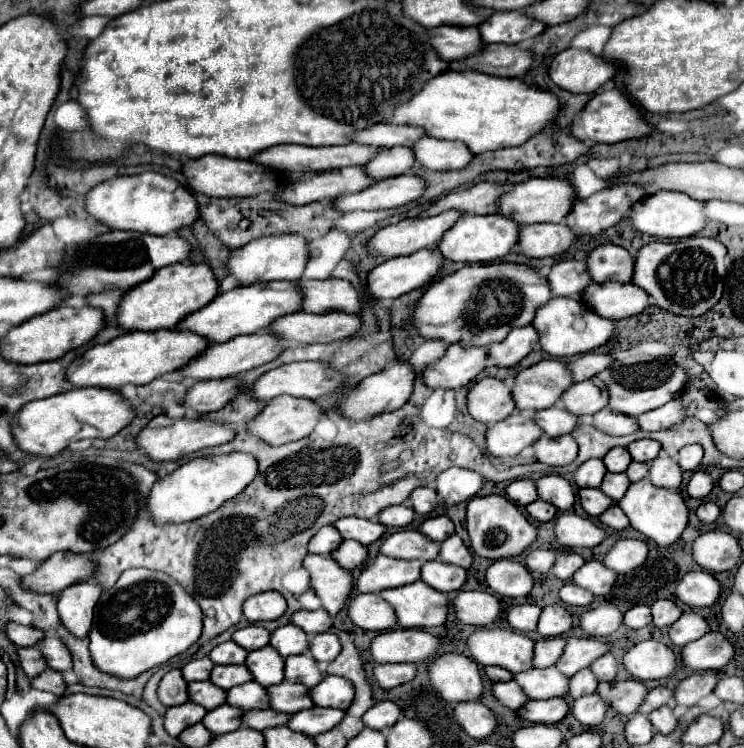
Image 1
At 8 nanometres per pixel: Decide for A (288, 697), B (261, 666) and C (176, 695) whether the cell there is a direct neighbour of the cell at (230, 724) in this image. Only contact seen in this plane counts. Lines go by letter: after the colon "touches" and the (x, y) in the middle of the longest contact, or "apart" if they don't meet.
A: apart
B: apart
C: apart

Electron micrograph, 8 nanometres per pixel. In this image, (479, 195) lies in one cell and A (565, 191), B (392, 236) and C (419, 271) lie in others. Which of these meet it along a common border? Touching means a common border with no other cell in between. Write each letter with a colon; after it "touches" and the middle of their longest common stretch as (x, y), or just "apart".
A: touches (500, 199)
B: touches (443, 211)
C: apart

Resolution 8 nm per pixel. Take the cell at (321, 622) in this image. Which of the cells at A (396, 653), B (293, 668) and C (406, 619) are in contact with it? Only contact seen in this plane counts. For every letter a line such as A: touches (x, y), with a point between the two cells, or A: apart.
A: apart
B: apart
C: apart

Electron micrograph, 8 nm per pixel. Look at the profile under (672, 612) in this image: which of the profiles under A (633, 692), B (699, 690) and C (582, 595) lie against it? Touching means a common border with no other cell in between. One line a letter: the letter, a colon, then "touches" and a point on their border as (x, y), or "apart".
A: apart
B: apart
C: apart

